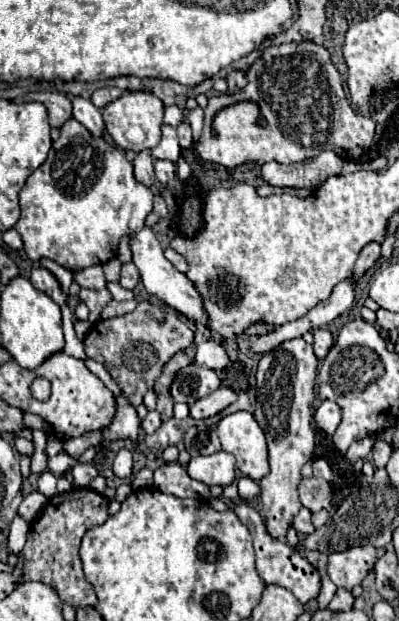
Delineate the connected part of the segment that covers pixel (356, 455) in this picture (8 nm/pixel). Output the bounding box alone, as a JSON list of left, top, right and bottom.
[346,435,376,461]

